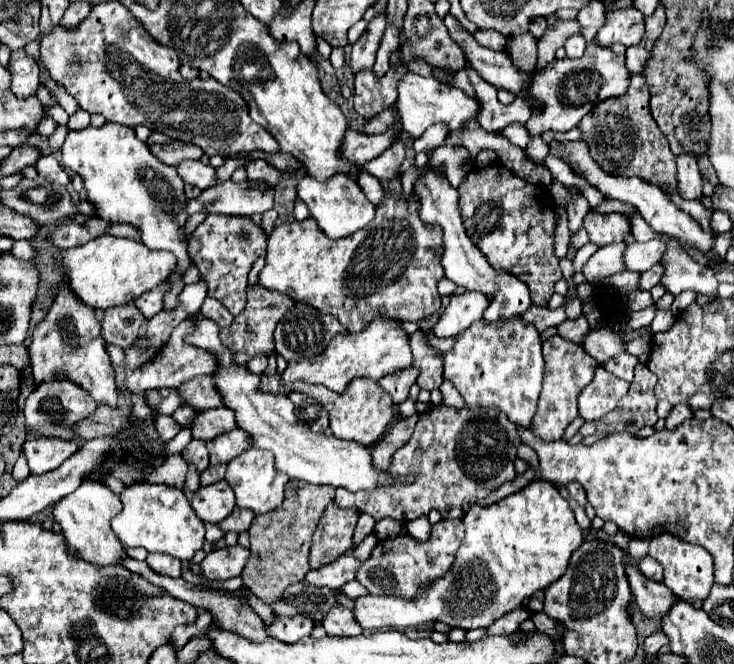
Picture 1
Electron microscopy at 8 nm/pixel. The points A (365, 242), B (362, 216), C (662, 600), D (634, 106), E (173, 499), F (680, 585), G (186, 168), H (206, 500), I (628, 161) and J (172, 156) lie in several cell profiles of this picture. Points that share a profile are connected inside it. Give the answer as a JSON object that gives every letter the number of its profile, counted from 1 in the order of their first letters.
{"A":1,"B":2,"C":3,"D":4,"E":5,"F":6,"G":7,"H":8,"I":4,"J":9}

